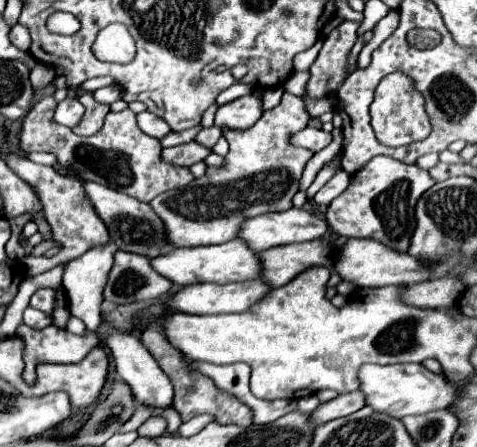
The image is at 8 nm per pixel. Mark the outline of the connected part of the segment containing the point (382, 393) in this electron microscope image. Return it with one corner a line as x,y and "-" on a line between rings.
403,363
403,365
361,365
359,369
359,391
365,395
365,403
375,411
387,413
395,419
405,415
419,415
435,409
449,407
459,391
443,375
427,371
421,363

